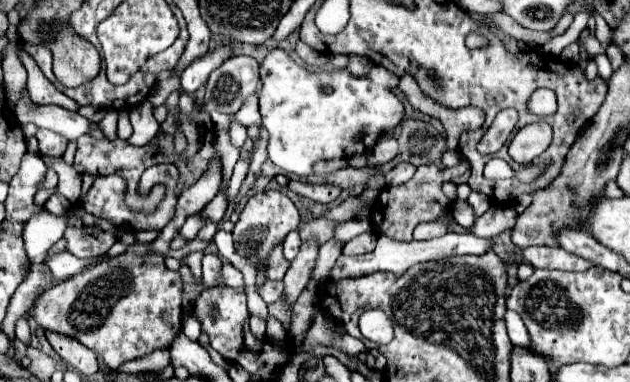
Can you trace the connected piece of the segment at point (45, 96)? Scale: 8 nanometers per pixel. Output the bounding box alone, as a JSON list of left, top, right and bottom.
[17,43,79,111]

